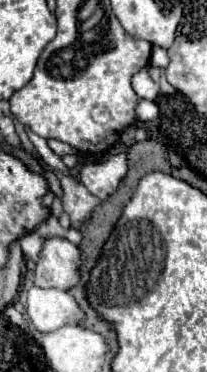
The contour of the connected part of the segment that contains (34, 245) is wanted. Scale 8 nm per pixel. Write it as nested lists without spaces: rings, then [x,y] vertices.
[[[29,232],[29,234],[26,234],[19,240],[19,244],[21,244],[21,248],[23,248],[25,258],[37,262],[37,258],[39,258],[39,254],[41,254],[43,238],[38,236],[37,233]]]

